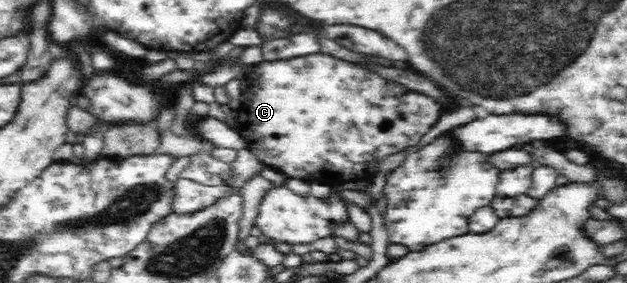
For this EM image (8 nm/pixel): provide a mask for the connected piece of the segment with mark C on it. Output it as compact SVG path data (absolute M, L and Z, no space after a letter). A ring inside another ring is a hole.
M308 55L308 57L298 57L298 59L288 59L288 61L264 61L258 65L252 65L246 75L242 77L242 105L244 109L238 112L238 120L236 125L237 132L244 138L247 148L256 155L259 161L262 161L268 167L275 169L287 177L294 179L311 180L312 171L324 171L324 163L332 163L332 161L340 161L342 155L352 157L354 163L376 163L382 161L384 157L389 157L396 152L413 148L422 139L423 134L428 133L429 129L435 125L441 117L443 111L442 105L438 105L432 97L418 92L410 91L408 87L402 87L400 83L388 81L384 77L380 77L378 73L372 73L368 69L360 69L354 63L348 61L340 61L334 59L330 55Z

